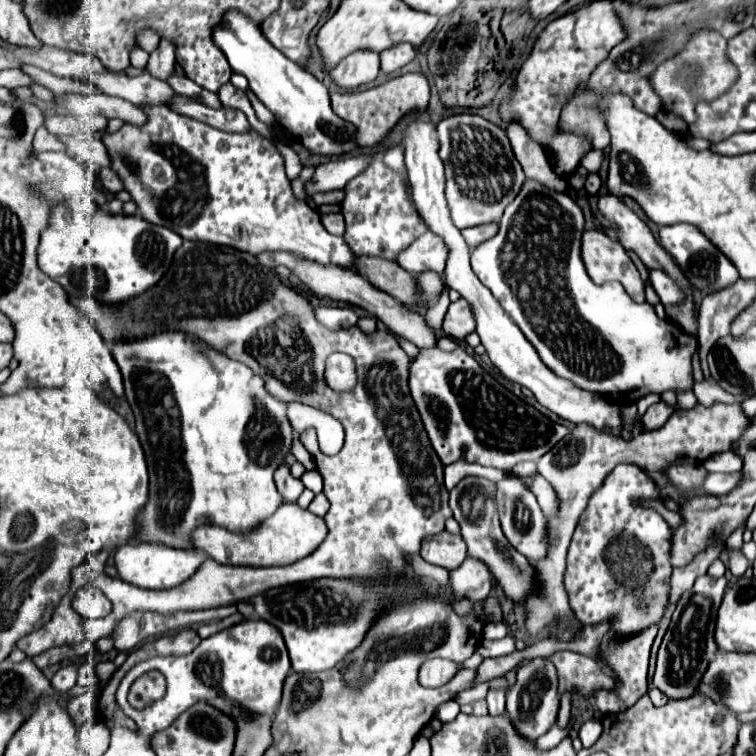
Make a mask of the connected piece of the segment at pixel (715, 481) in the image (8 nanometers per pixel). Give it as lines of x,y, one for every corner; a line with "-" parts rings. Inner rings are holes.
739,472
737,474
707,474
701,488
707,494
725,494
737,486
739,478
741,478

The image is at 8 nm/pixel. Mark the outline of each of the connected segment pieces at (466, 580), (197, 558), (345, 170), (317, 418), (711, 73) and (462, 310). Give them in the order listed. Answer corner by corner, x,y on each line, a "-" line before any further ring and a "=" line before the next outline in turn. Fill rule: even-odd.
467,558
459,568
449,572
449,582
451,582
451,592
447,592
441,586
435,586
439,588
439,596
443,596
443,600
447,600
449,604
463,598
471,602
481,602
491,594
493,588
493,578
487,566
471,558
=
125,544
119,546
115,552
115,568
119,572
119,578
123,582
131,582
133,586
141,586
149,590
173,588
177,584
183,584
189,576
197,572
197,566
203,562
205,562
203,552
187,552
163,544
=
361,154
361,156
351,156
345,160
327,160
315,168
315,174
305,182
305,192
311,198
313,194
319,192
329,192
329,190
341,190
347,186
349,180
353,180
359,172
367,168
371,162
371,156
=
287,402
287,416
291,420
291,426
295,430
295,436
299,437
300,434
307,428
333,428
333,454
337,454
343,446
343,426
339,420
331,418
329,414
301,404
301,402
=
699,30
693,34
684,50
656,68
650,76
650,80
655,93
663,102
663,110
675,112
687,124
693,124
695,122
695,100
715,100
715,96
719,96
719,92
727,92
727,88
731,88
731,84
735,84
737,76
739,74
737,74
735,64
731,64
731,60
727,60
727,40
723,36
719,36
717,32
-
688,61
695,63
699,75
686,80
680,79
677,76
679,74
677,72
678,63
688,63
=
463,298
449,304
447,314
443,318
443,334
451,336
453,340
463,340
467,334
475,330
475,320
471,308

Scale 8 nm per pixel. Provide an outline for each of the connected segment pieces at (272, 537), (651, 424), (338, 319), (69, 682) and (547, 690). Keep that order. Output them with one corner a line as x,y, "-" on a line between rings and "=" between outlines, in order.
283,504
279,510
267,518
259,528
253,532
239,536
231,534
219,526
207,524
195,530
193,542
199,550
207,552
209,558
217,560
219,564
235,564
235,566
287,566
293,564
311,552
321,544
321,540
327,536
325,520
311,514
309,510
299,508
297,504
=
659,402
659,404
649,406
649,410
639,420
643,420
643,430
649,432
653,428
663,426
671,414
673,414
673,408
669,408
665,402
=
315,306
315,316
325,328
339,330
339,328
351,328
357,324
357,314
349,308
329,308
329,306
=
71,666
59,668
55,672
55,676
51,678
51,686
55,686
57,692
67,692
69,688
75,686
75,682
77,682
77,670
=
537,656
517,668
517,680
507,692
507,714
513,720
515,728
521,736
529,740
537,740
551,726
555,726
559,710
559,694
557,694
557,672
555,664
545,656

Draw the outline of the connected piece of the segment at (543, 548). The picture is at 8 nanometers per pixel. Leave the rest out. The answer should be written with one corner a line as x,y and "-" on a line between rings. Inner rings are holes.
505,478
497,484
497,504
501,528
511,546
529,560
543,560
543,556
547,556
547,516
541,512
535,494
517,478

